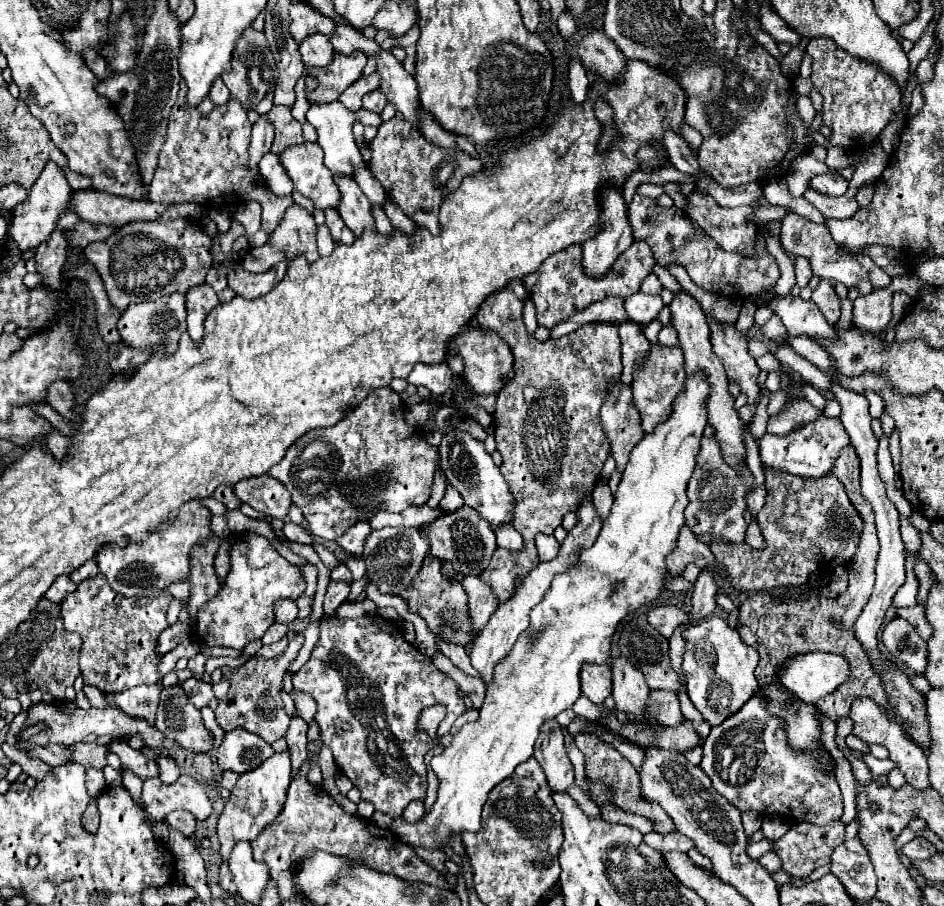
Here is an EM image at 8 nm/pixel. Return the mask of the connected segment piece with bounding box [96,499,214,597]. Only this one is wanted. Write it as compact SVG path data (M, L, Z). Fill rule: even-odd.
M192 499L182 505L176 519L170 521L152 539L126 547L106 545L96 555L100 573L106 575L110 587L124 597L156 597L170 587L170 583L186 581L190 577L190 553L194 547L202 547L212 541L212 513L202 505L200 499Z

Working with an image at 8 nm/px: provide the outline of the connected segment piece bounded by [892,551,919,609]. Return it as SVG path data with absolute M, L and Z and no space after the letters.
M906 551L906 582L893 597L893 605L896 609L901 607L915 607L917 605L918 579L914 573L914 557Z

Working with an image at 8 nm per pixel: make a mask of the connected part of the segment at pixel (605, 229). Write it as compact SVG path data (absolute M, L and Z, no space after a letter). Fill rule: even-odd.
M604 187L600 189L600 195L598 195L598 201L600 201L600 221L604 223L602 225L602 231L596 233L592 239L584 241L582 247L584 247L584 269L588 275L594 275L594 277L600 277L604 275L604 271L610 269L612 261L624 251L628 249L628 245L632 243L632 227L628 223L628 213L626 213L626 203L624 203L624 195L622 195L622 189L618 187Z

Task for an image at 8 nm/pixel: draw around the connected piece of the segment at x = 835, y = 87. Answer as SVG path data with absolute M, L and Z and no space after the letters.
M812 37L806 45L806 53L812 57L812 83L824 97L822 121L832 129L828 143L844 149L872 145L900 105L902 93L898 85L876 65L854 59L824 37Z

